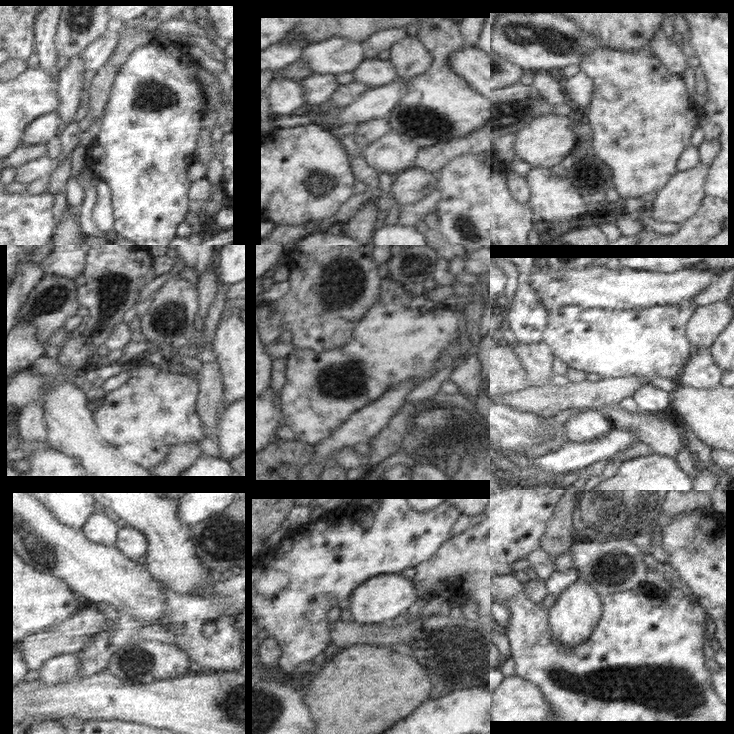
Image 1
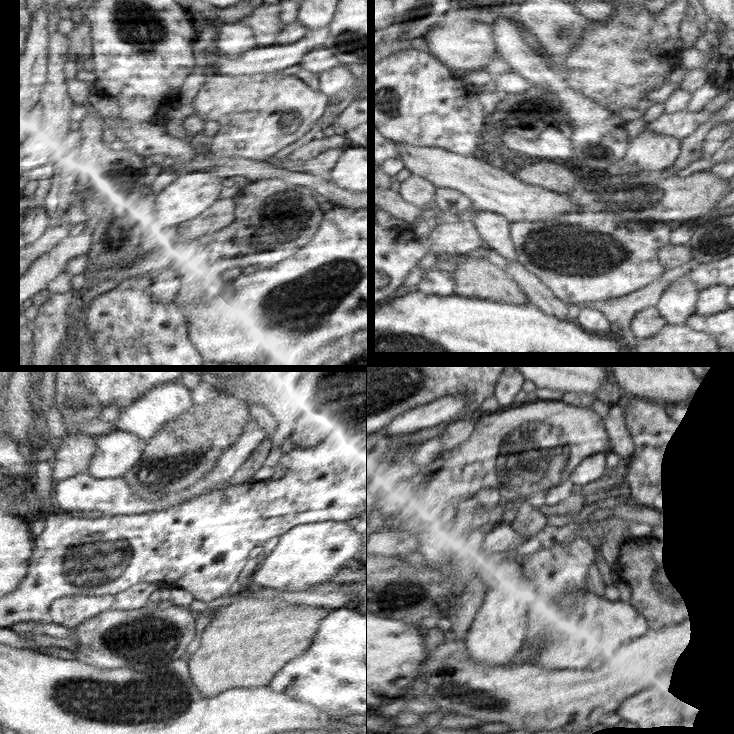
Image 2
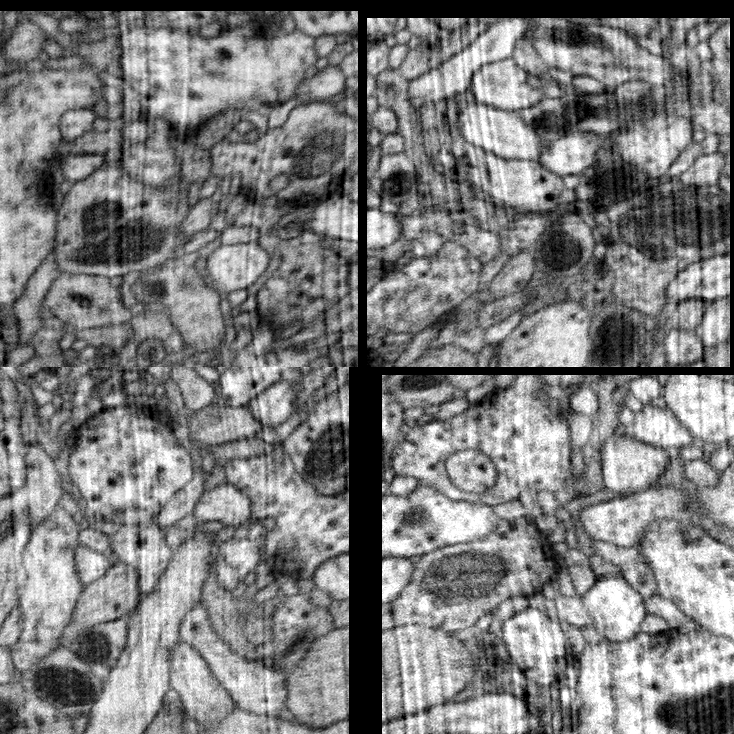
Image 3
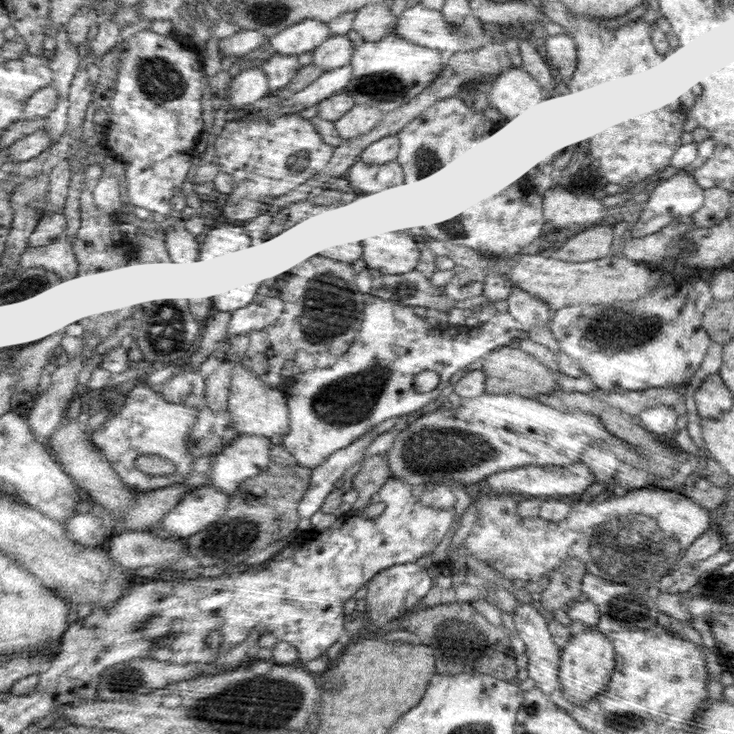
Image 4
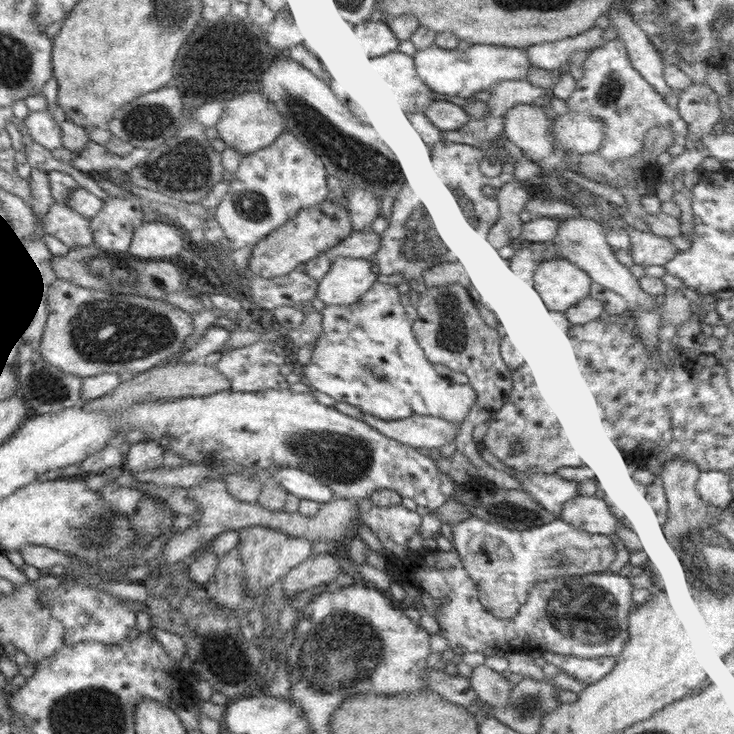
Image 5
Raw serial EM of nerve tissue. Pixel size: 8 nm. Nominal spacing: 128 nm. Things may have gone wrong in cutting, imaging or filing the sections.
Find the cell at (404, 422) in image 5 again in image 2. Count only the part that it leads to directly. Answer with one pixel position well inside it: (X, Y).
(218, 333)

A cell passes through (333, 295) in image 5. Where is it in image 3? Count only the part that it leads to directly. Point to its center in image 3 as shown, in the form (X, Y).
(337, 218)

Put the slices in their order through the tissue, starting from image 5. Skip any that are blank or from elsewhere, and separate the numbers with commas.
5, 2, 4, 1, 3

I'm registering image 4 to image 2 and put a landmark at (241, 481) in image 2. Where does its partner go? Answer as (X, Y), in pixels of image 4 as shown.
(316, 530)

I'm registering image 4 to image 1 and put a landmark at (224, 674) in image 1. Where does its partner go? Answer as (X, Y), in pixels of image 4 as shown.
(232, 678)

